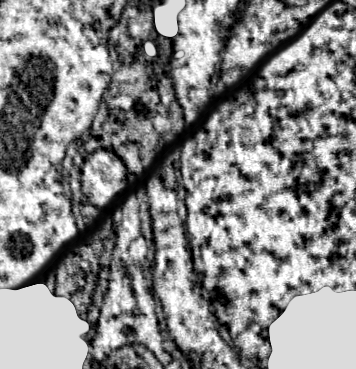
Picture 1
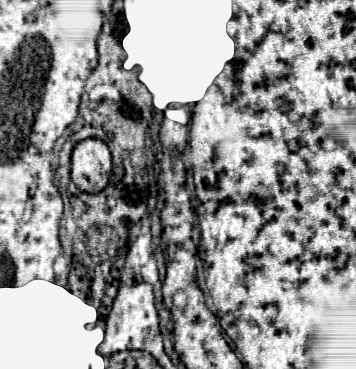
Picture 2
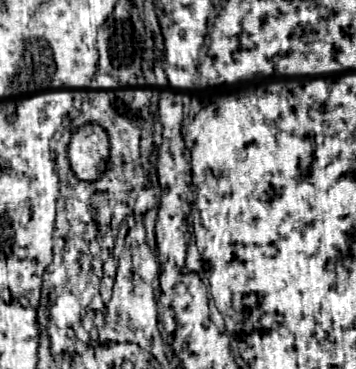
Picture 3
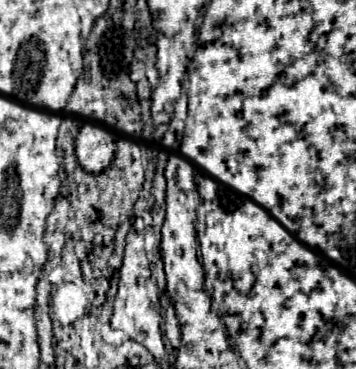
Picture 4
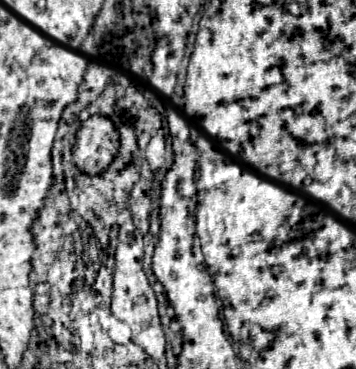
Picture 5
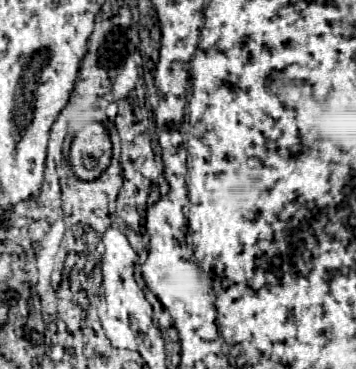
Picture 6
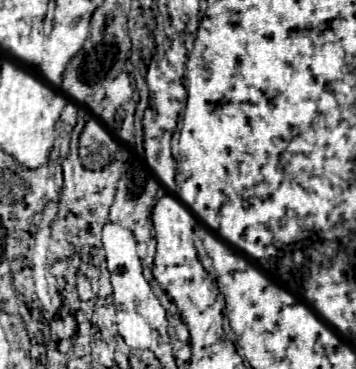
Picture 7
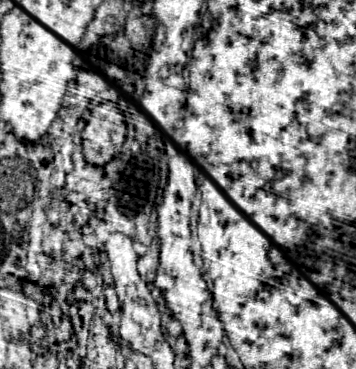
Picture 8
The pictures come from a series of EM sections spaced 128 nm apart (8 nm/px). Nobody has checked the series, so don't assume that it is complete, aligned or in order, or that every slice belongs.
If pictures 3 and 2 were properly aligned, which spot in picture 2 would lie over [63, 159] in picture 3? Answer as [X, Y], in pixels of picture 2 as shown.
[64, 169]

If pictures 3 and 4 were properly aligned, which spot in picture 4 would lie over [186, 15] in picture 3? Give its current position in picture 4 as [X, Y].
[180, 10]

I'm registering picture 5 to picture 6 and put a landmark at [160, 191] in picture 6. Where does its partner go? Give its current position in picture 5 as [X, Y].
[168, 180]

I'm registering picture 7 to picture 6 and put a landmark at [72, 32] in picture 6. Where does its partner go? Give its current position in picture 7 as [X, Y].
[60, 47]

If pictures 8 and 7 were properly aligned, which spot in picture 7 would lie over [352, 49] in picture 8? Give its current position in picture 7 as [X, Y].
[351, 51]

